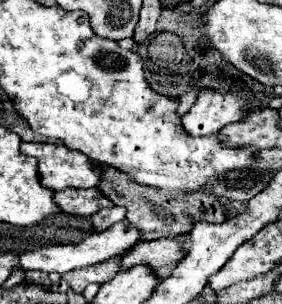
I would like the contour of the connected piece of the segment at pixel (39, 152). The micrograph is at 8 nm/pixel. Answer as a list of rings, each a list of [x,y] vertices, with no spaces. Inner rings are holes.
[[[23,142],[21,154],[37,158],[41,186],[49,190],[93,188],[99,182],[99,176],[93,172],[91,162],[81,152],[73,152],[63,144]]]

